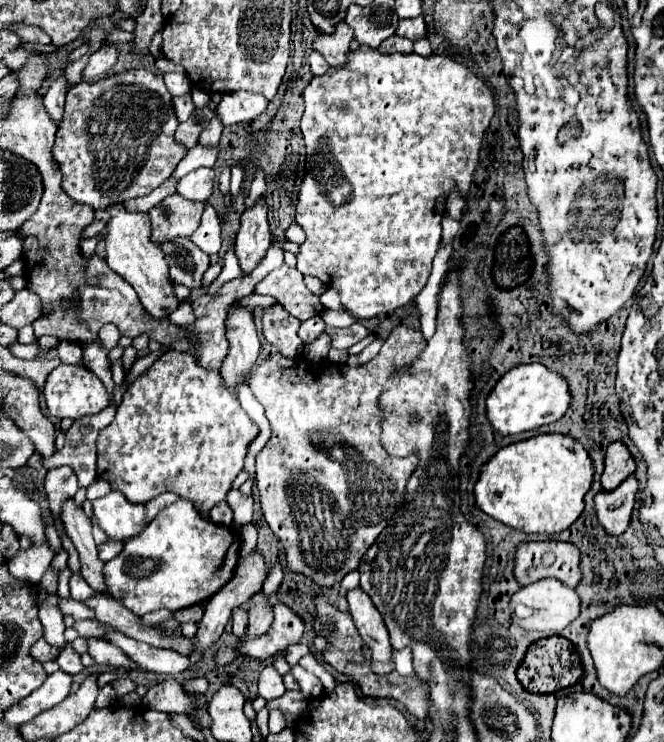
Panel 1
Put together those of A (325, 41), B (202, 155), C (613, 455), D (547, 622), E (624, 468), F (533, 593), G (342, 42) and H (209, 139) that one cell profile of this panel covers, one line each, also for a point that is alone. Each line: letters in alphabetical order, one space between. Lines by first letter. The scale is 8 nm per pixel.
A G
B
C E
D F
H

